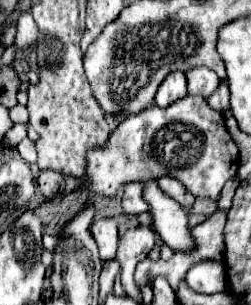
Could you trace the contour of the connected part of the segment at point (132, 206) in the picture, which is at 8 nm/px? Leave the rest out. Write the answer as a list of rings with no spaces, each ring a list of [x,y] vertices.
[[[127,183],[123,189],[125,189],[125,193],[123,193],[123,199],[121,199],[121,205],[123,205],[125,213],[139,215],[143,211],[149,211],[149,205],[143,199],[141,183]]]

